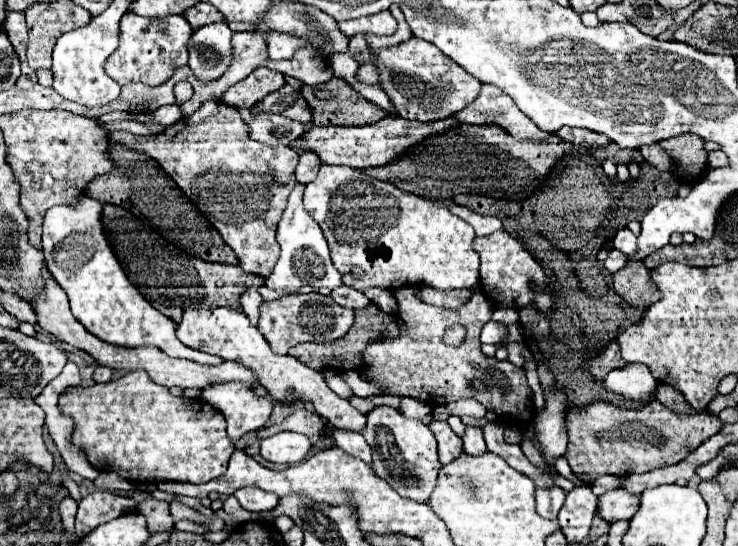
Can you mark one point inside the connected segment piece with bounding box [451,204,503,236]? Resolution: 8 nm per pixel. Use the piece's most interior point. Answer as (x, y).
(483, 225)

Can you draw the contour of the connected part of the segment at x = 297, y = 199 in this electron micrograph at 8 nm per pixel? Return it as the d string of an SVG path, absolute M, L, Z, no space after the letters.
M295 184L295 188L289 194L287 208L279 220L277 226L277 242L281 246L281 256L271 272L271 276L265 278L265 286L269 288L301 288L301 286L313 286L313 288L337 288L341 286L341 274L335 272L335 266L329 258L329 248L325 242L325 236L319 228L319 224L305 212L301 204L303 196L303 184Z

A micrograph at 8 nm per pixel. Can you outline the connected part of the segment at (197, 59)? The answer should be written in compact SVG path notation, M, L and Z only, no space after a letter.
M225 22L197 28L189 40L189 68L207 82L219 78L231 62L231 30Z

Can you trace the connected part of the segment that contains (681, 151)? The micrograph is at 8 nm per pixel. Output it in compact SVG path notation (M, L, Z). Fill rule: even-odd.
M683 134L669 140L663 140L661 146L671 154L677 164L687 168L689 176L683 176L683 182L695 182L707 170L707 150L703 148L703 138L695 134Z

